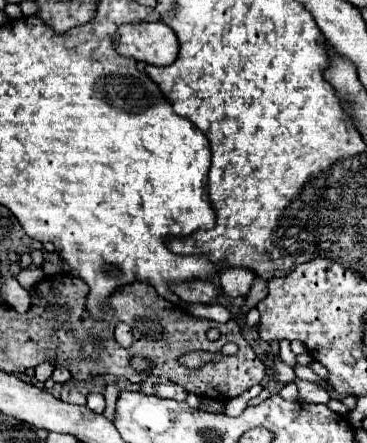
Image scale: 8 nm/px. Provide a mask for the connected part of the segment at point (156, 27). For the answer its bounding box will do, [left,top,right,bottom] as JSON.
[115,23,179,65]

